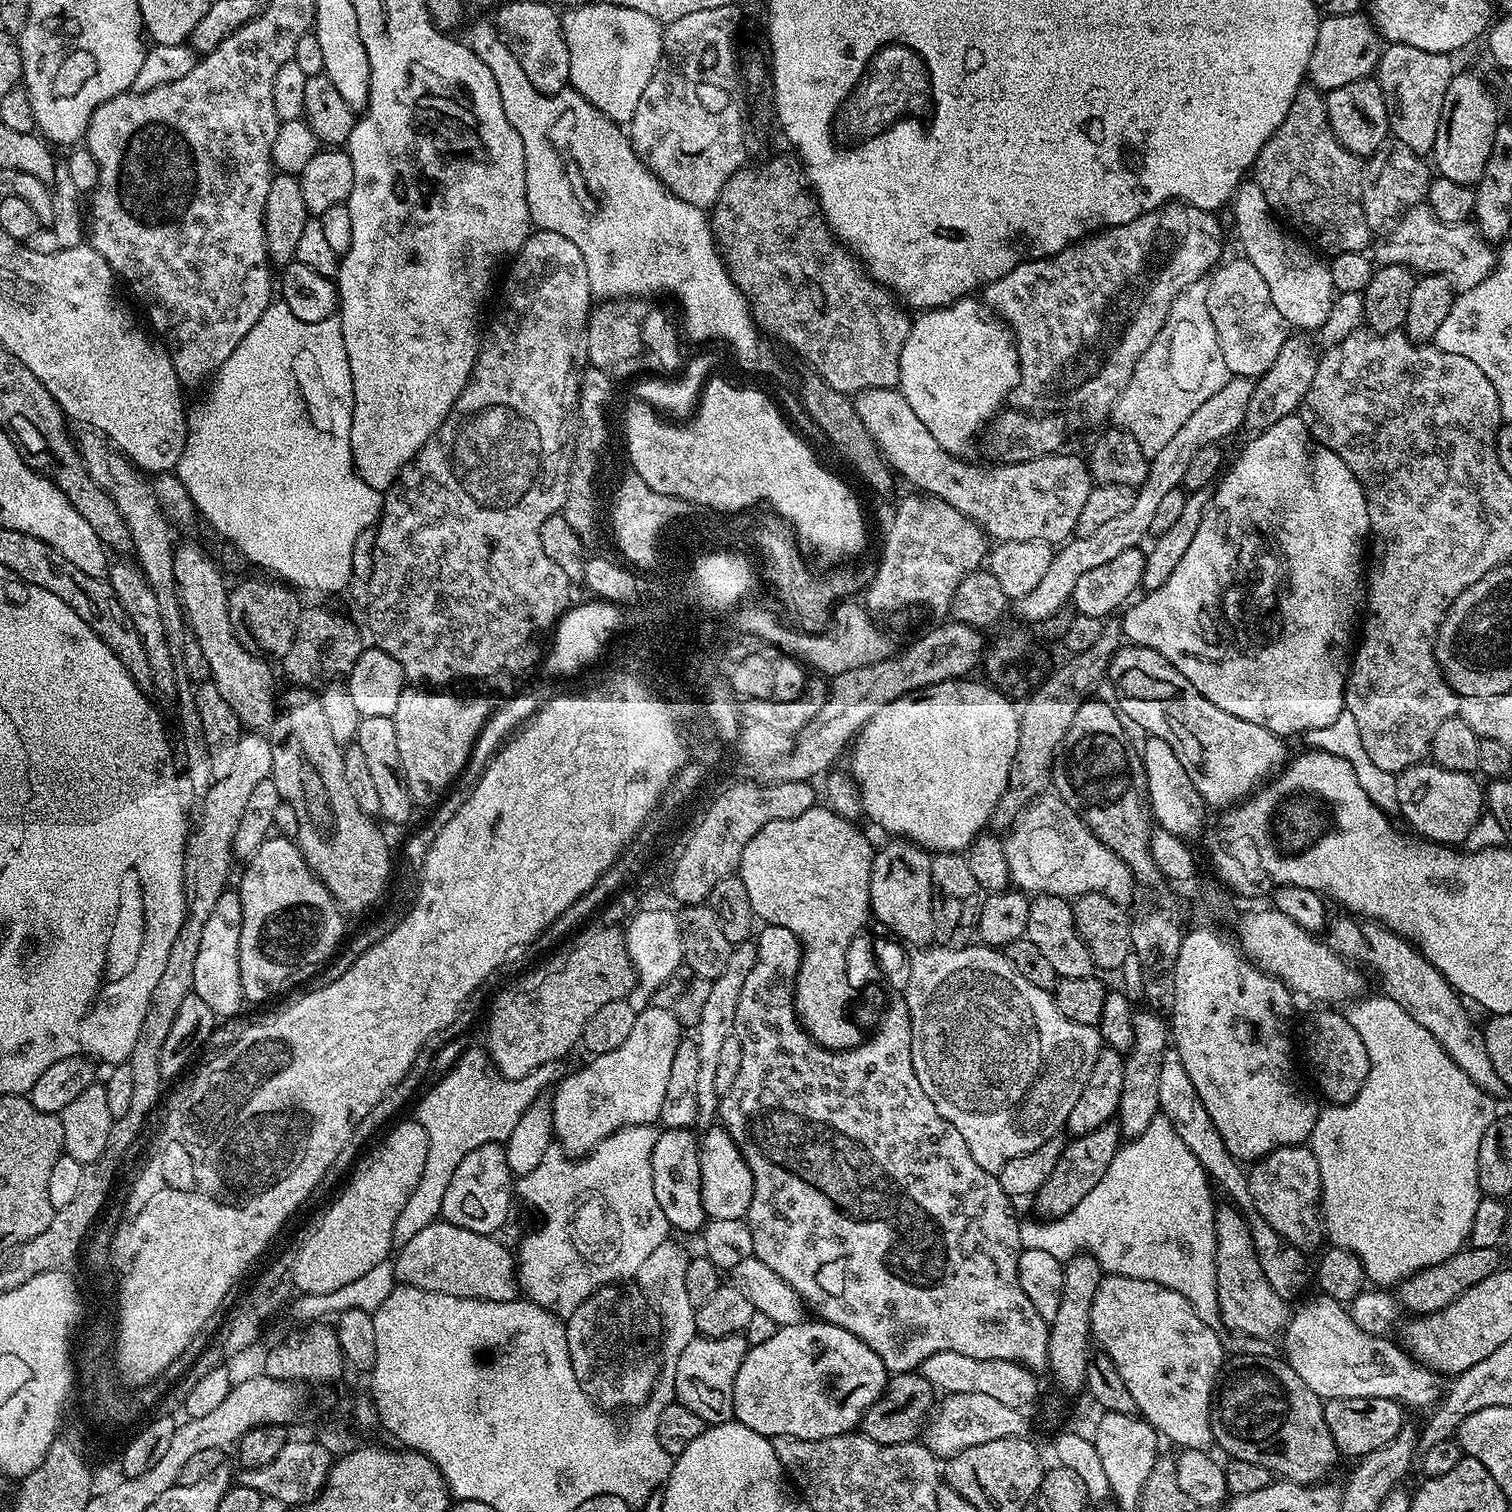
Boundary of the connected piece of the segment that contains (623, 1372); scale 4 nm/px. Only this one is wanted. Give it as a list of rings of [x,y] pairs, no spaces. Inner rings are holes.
[[[609,1286],[590,1294],[578,1310],[566,1317],[564,1325],[574,1378],[578,1378],[589,1400],[605,1410],[639,1408],[648,1401],[660,1374],[658,1337],[662,1321],[650,1310],[649,1301],[643,1295],[624,1296],[620,1288],[623,1287]]]

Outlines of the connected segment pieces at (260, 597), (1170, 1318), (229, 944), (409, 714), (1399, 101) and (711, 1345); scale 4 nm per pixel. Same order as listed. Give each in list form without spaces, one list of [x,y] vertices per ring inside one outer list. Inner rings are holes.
[[[244,580],[231,585],[228,593],[230,626],[234,626],[234,638],[238,638],[246,650],[261,658],[272,658],[275,652],[277,657],[283,658],[294,642],[302,603],[287,583],[268,580]]]
[[[1105,1275],[1101,1279],[1098,1290],[1094,1294],[1094,1304],[1090,1310],[1090,1322],[1092,1323],[1092,1340],[1095,1343],[1100,1343],[1102,1352],[1113,1360],[1118,1374],[1122,1376],[1122,1381],[1126,1384],[1126,1390],[1130,1390],[1131,1397],[1134,1398],[1137,1413],[1147,1420],[1165,1441],[1173,1440],[1174,1443],[1181,1444],[1179,1447],[1184,1450],[1193,1448],[1199,1452],[1208,1452],[1214,1444],[1212,1427],[1210,1426],[1212,1398],[1220,1369],[1224,1367],[1226,1359],[1226,1349],[1221,1333],[1216,1328],[1206,1326],[1206,1322],[1202,1322],[1202,1318],[1198,1318],[1198,1314],[1194,1314],[1194,1306],[1190,1306],[1190,1302],[1186,1302],[1186,1298],[1182,1298],[1182,1294],[1178,1294],[1166,1286],[1158,1286],[1158,1282],[1146,1282],[1145,1280],[1126,1278],[1125,1276]]]
[[[226,890],[218,902],[214,902],[214,910],[206,927],[202,930],[202,942],[198,946],[198,958],[194,961],[194,986],[192,991],[210,1010],[214,1010],[217,1018],[236,1016],[240,1007],[246,1004],[242,990],[242,974],[238,962],[238,946],[242,938],[242,902],[239,891]]]
[[[405,686],[404,689],[398,694],[398,706],[392,711],[391,718],[394,722],[394,731],[398,734],[398,758],[402,762],[402,770],[404,771],[404,781],[408,787],[408,791],[412,794],[412,799],[417,805],[428,804],[439,801],[442,793],[453,783],[454,780],[463,772],[465,764],[468,761],[468,756],[472,752],[472,747],[475,746],[476,740],[479,738],[480,731],[484,728],[484,724],[487,722],[490,705],[488,706],[488,700],[484,696],[472,696],[469,700],[459,700],[456,696],[451,696],[451,691],[448,690],[429,690],[424,686]]]
[[[1388,44],[1380,53],[1378,79],[1389,110],[1388,127],[1391,135],[1406,142],[1410,150],[1431,153],[1438,134],[1442,98],[1454,75],[1452,60],[1451,55],[1434,54],[1405,44]]]
[[[697,1334],[678,1354],[678,1366],[674,1366],[675,1403],[694,1410],[705,1425],[729,1423],[734,1417],[734,1378],[738,1378],[738,1366],[746,1358],[749,1350],[748,1340],[744,1335],[726,1338],[706,1338]]]

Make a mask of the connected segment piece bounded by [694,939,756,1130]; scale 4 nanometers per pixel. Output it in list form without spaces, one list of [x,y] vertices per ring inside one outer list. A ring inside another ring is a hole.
[[[751,939],[743,940],[733,947],[730,954],[730,962],[726,962],[726,970],[718,974],[718,978],[712,981],[710,995],[706,997],[706,1003],[702,1006],[702,1018],[696,1023],[694,1039],[698,1046],[699,1073],[698,1073],[698,1118],[695,1127],[707,1130],[717,1123],[720,1110],[720,1096],[714,1090],[714,1078],[718,1071],[718,1053],[722,1050],[726,1038],[734,1034],[736,1023],[734,1014],[738,1014],[738,994],[742,994],[742,982],[746,982],[746,974],[756,961],[756,945]]]

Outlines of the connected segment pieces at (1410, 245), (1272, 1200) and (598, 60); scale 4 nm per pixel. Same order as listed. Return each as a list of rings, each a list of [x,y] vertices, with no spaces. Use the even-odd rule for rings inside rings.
[[[1427,203],[1418,204],[1404,213],[1388,234],[1374,251],[1380,264],[1401,264],[1417,274],[1439,272],[1447,276],[1457,293],[1478,286],[1478,282],[1486,279],[1495,269],[1498,259],[1497,249],[1476,229],[1475,223],[1442,222]]]
[[[1288,1144],[1261,1156],[1247,1169],[1250,1195],[1260,1214],[1281,1239],[1305,1254],[1326,1240],[1320,1210],[1320,1175],[1318,1158],[1311,1147]]]
[[[606,2],[598,10],[585,10],[584,7],[573,7],[562,16],[563,35],[570,52],[570,72],[568,83],[582,98],[586,98],[600,112],[605,112],[611,120],[624,126],[631,121],[638,110],[638,98],[642,98],[642,90],[646,90],[646,82],[660,65],[660,57],[664,54],[664,37],[662,28],[654,17],[642,12],[629,11]]]

